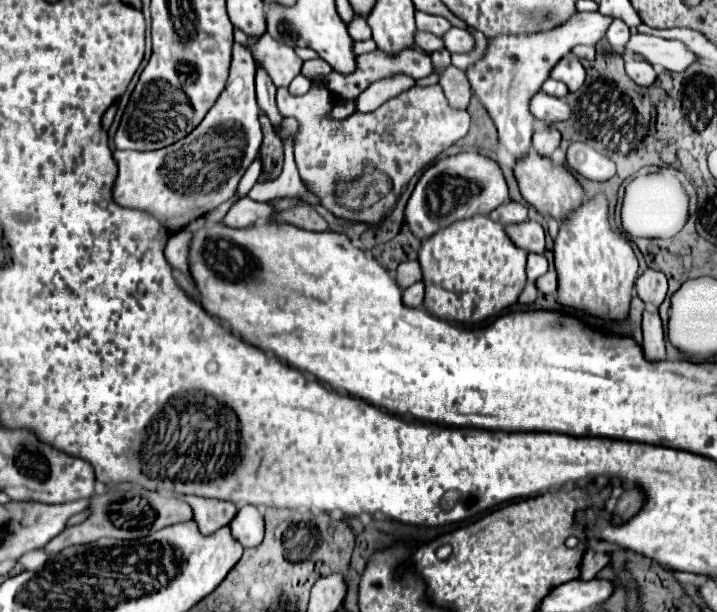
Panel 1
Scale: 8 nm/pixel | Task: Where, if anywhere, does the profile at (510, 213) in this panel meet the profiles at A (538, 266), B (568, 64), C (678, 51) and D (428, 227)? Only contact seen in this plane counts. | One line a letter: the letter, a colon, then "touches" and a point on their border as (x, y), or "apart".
A: apart
B: apart
C: apart
D: touches (498, 206)

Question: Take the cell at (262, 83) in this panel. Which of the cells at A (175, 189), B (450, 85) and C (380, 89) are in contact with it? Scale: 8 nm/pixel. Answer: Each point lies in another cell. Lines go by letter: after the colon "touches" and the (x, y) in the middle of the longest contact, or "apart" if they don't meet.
A: touches (255, 89)
B: touches (278, 111)
C: apart

